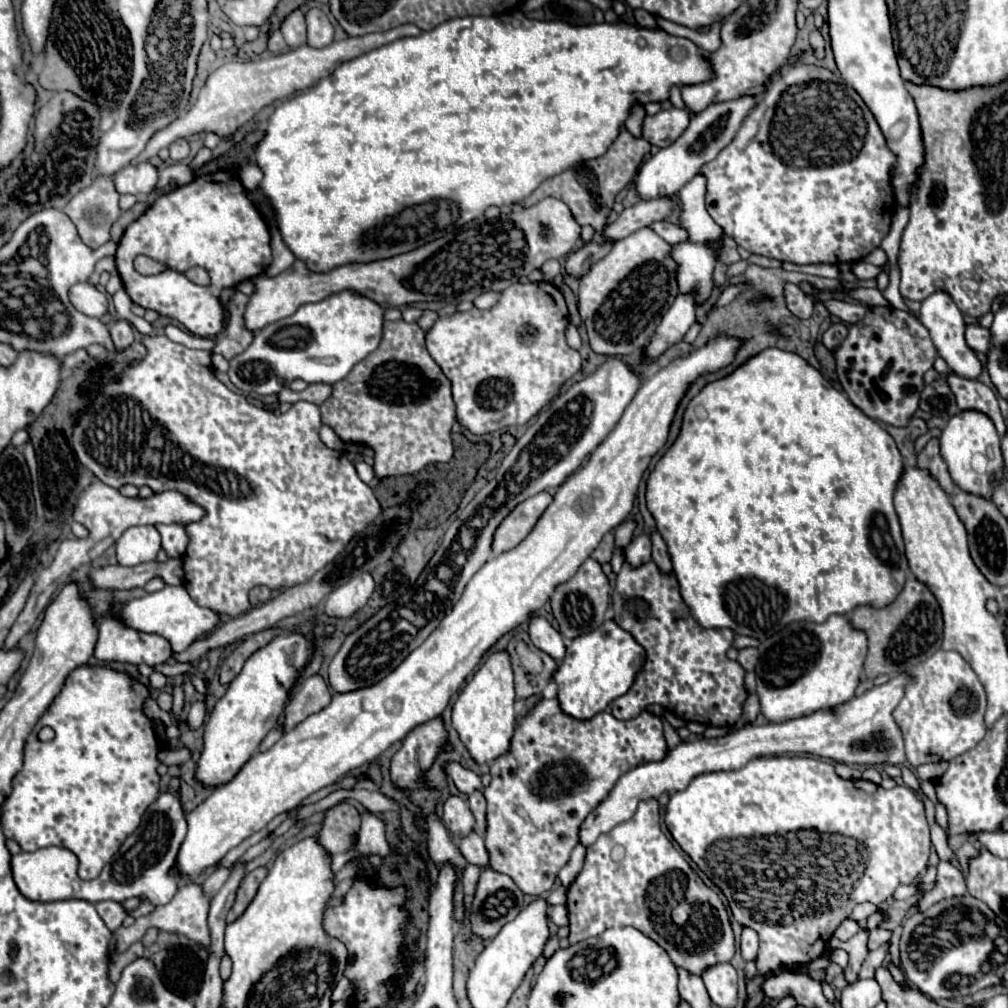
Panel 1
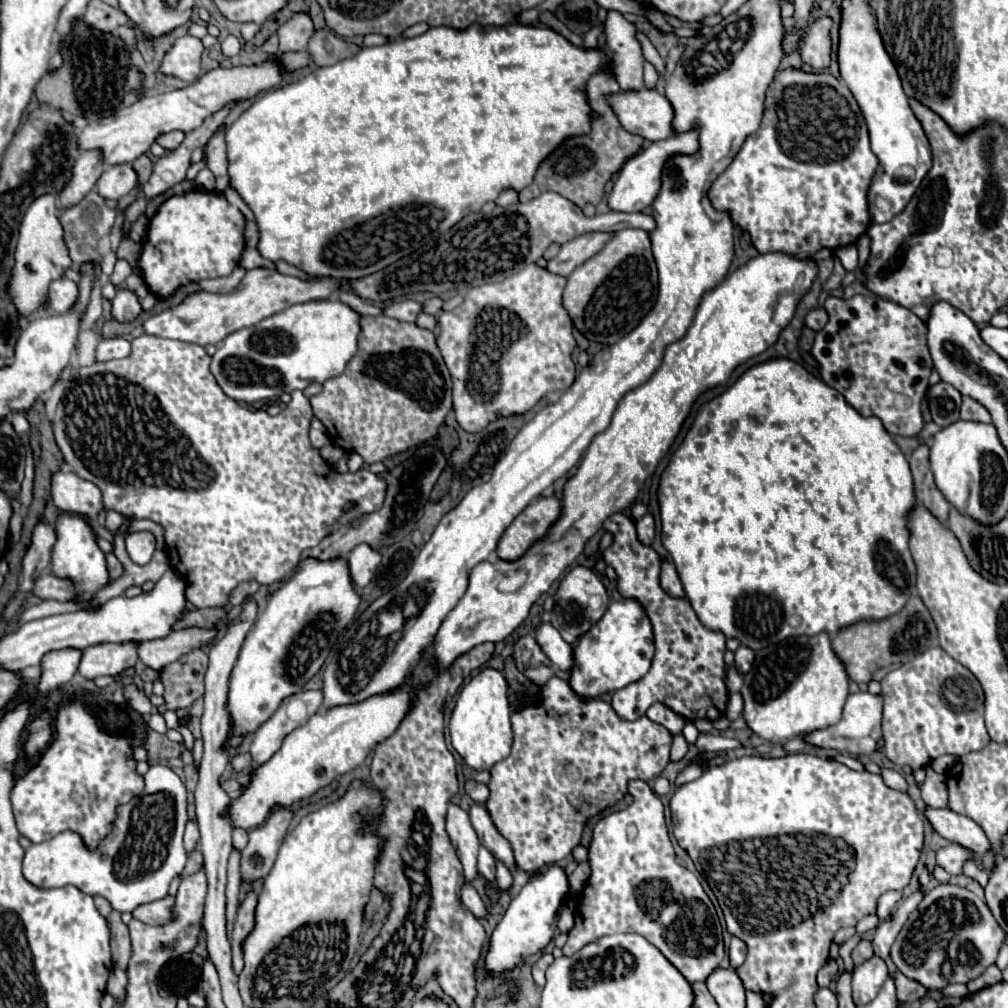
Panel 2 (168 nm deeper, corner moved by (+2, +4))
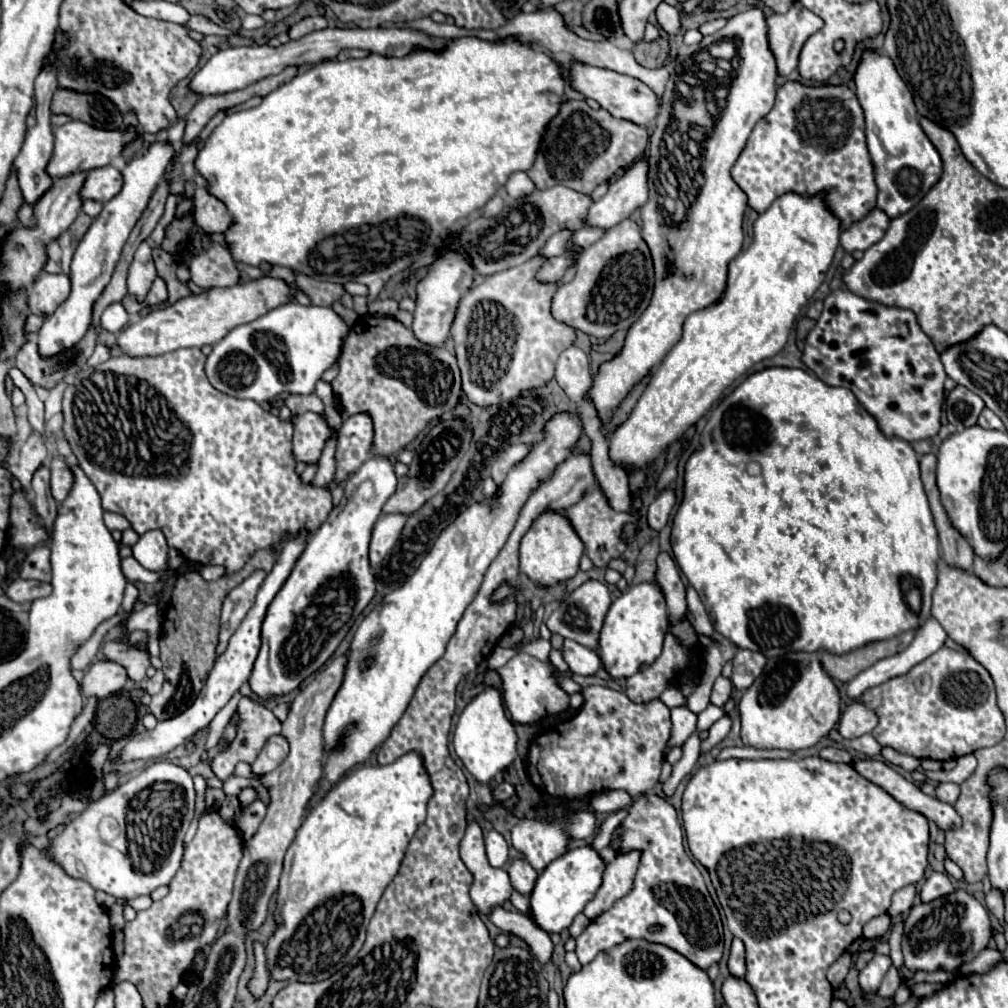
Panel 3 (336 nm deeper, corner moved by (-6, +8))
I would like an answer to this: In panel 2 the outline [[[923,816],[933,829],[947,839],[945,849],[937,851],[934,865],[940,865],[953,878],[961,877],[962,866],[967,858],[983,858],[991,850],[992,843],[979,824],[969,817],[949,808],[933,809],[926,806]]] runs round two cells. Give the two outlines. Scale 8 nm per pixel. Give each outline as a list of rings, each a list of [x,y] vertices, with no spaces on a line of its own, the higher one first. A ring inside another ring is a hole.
[[[926,806],[923,816],[933,829],[947,839],[945,842],[957,843],[969,849],[973,857],[983,858],[991,850],[992,843],[979,824],[969,817],[955,813],[949,808],[933,809]]]
[[[950,842],[945,845],[949,847],[937,851],[937,860],[934,860],[934,865],[940,865],[953,878],[956,878],[957,875],[961,877],[964,861],[967,858],[973,858],[973,854],[969,849],[957,843]]]

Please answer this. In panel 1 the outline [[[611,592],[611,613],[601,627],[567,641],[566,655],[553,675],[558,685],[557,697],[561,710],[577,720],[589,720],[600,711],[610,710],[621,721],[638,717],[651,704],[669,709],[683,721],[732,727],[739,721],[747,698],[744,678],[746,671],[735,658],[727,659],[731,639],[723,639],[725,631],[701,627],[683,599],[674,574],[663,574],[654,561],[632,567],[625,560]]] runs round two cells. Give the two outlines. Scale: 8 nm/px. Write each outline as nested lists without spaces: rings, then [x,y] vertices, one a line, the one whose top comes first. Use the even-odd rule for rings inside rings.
[[[625,560],[622,566],[616,575],[616,582],[612,585],[610,611],[615,611],[615,615],[612,614],[614,621],[625,631],[629,631],[635,641],[645,648],[646,660],[643,670],[637,674],[629,691],[611,702],[611,714],[621,721],[627,721],[638,717],[648,706],[655,703],[669,709],[686,722],[701,723],[704,726],[732,727],[741,718],[747,690],[744,684],[746,671],[735,658],[727,659],[725,655],[727,649],[732,649],[731,639],[723,639],[725,631],[705,629],[693,619],[674,574],[661,573],[652,560],[639,567],[632,567]]]
[[[607,617],[598,629],[567,641],[566,655],[553,675],[558,685],[557,697],[561,710],[577,720],[589,720],[600,711],[608,710],[611,702],[629,691],[637,674],[643,670],[645,660],[645,648],[635,641],[629,631],[621,628],[613,617]]]

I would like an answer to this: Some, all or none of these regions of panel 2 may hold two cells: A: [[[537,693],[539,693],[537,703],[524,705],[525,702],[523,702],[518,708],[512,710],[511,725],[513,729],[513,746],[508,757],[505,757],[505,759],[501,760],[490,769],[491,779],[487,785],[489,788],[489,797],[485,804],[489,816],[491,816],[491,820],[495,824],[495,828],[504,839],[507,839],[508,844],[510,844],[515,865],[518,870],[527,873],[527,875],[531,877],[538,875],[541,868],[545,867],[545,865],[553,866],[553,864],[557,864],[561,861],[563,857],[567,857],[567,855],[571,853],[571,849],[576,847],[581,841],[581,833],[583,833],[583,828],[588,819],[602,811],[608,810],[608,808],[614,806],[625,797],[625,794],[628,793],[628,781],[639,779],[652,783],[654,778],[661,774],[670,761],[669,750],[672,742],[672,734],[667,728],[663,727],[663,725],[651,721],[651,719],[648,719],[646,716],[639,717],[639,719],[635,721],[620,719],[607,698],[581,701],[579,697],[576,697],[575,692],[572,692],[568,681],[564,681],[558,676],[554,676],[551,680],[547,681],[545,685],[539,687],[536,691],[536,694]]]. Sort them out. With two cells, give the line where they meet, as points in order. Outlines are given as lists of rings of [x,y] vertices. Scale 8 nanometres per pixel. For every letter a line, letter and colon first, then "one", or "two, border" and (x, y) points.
A: one

